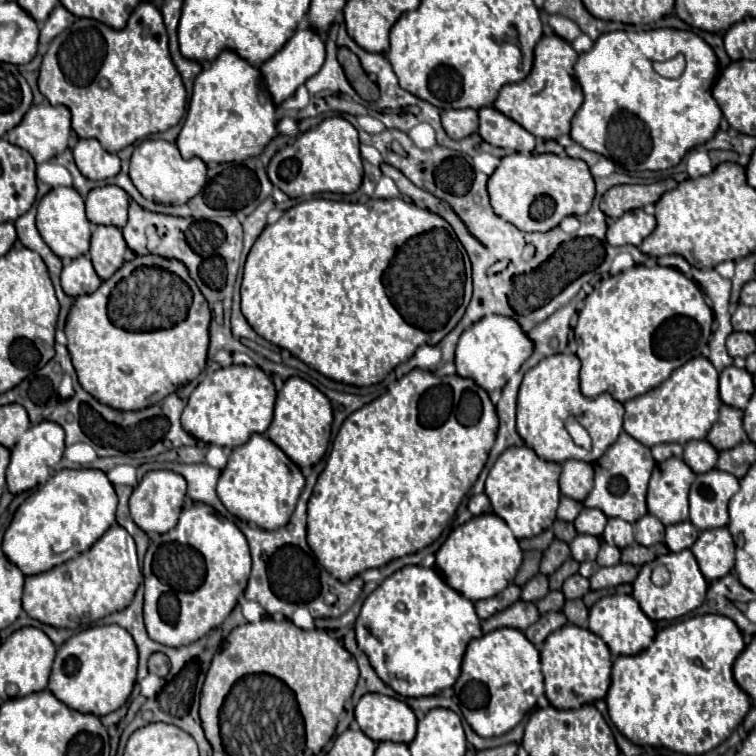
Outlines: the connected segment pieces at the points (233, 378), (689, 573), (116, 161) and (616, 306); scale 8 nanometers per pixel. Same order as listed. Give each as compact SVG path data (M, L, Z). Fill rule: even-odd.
M228 366L204 378L182 412L182 426L196 440L216 446L242 446L252 434L264 434L272 422L276 388L258 366Z
M682 550L682 552L670 552L670 554L664 554L664 556L658 556L654 562L650 564L644 564L640 568L640 574L638 578L634 580L634 592L632 596L636 598L636 602L640 604L640 608L644 610L644 614L650 618L650 620L674 620L674 618L680 618L692 610L696 610L704 598L706 598L706 588L708 588L708 582L704 578L704 574L700 572L698 568L698 562L694 558L694 554L690 550ZM656 566L666 566L668 572L670 572L670 582L666 586L656 586L650 576L652 576L652 570Z
M78 140L74 146L74 160L84 178L106 180L120 172L120 158L106 152L98 140Z
M634 266L628 272L618 274L614 280L602 282L586 296L584 308L578 314L578 324L574 328L578 342L576 356L582 362L582 394L586 398L596 398L602 392L608 392L618 402L626 402L640 394L646 394L648 390L660 386L676 368L702 354L702 348L708 344L708 338L712 334L710 326L712 310L704 300L704 292L694 280L686 278L674 268Z

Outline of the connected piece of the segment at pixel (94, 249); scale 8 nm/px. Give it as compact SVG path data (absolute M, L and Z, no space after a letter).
M96 226L92 232L90 260L100 280L108 280L124 262L126 242L122 230L114 226Z

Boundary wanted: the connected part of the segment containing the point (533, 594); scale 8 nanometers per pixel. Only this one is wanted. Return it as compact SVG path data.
M544 574L534 576L526 586L522 586L522 600L524 602L536 602L548 594L548 578Z

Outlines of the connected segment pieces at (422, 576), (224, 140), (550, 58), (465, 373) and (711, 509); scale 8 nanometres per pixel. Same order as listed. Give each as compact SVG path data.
M404 566L388 576L364 600L354 632L378 678L404 698L434 696L454 686L468 642L482 636L474 604L452 590L434 568L422 566Z
M226 50L214 62L206 64L196 76L186 122L176 140L182 158L198 156L208 164L242 162L244 158L258 156L276 136L276 106L258 82L262 84L260 70L236 52Z
M542 36L534 52L534 68L526 80L502 86L494 108L542 140L558 140L570 132L570 120L582 106L582 88L574 76L576 50L560 36Z
M486 316L482 320L478 320L476 324L472 324L466 332L462 332L458 346L456 346L456 374L462 378L472 378L478 386L482 386L486 392L494 392L494 390L502 390L508 382L508 378L512 378L512 374L516 374L520 370L520 366L526 362L526 358L532 354L534 344L532 340L522 332L522 328L508 316Z
M724 470L698 474L690 488L690 522L698 530L728 524L728 500L738 492L738 480Z

